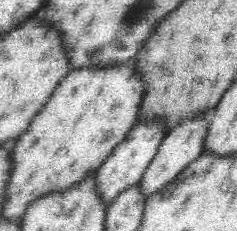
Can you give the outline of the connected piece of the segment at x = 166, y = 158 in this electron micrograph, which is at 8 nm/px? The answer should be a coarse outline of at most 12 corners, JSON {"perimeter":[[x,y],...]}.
{"perimeter":[[209,116],[172,129],[138,186],[144,199],[202,154]]}

